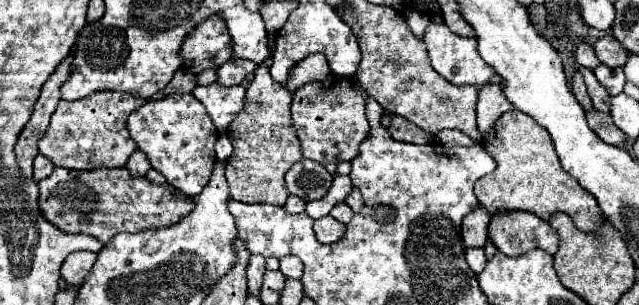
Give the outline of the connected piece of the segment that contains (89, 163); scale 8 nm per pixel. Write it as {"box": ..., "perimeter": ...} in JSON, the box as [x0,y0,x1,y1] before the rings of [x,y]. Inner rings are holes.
{"box":[39,92,145,170],"perimeter":[[[97,92],[87,98],[65,102],[61,100],[51,116],[51,124],[39,140],[39,152],[55,166],[69,170],[95,170],[95,168],[123,168],[129,156],[137,150],[127,130],[127,118],[133,110],[143,106],[145,100],[129,96],[127,92]]]}

